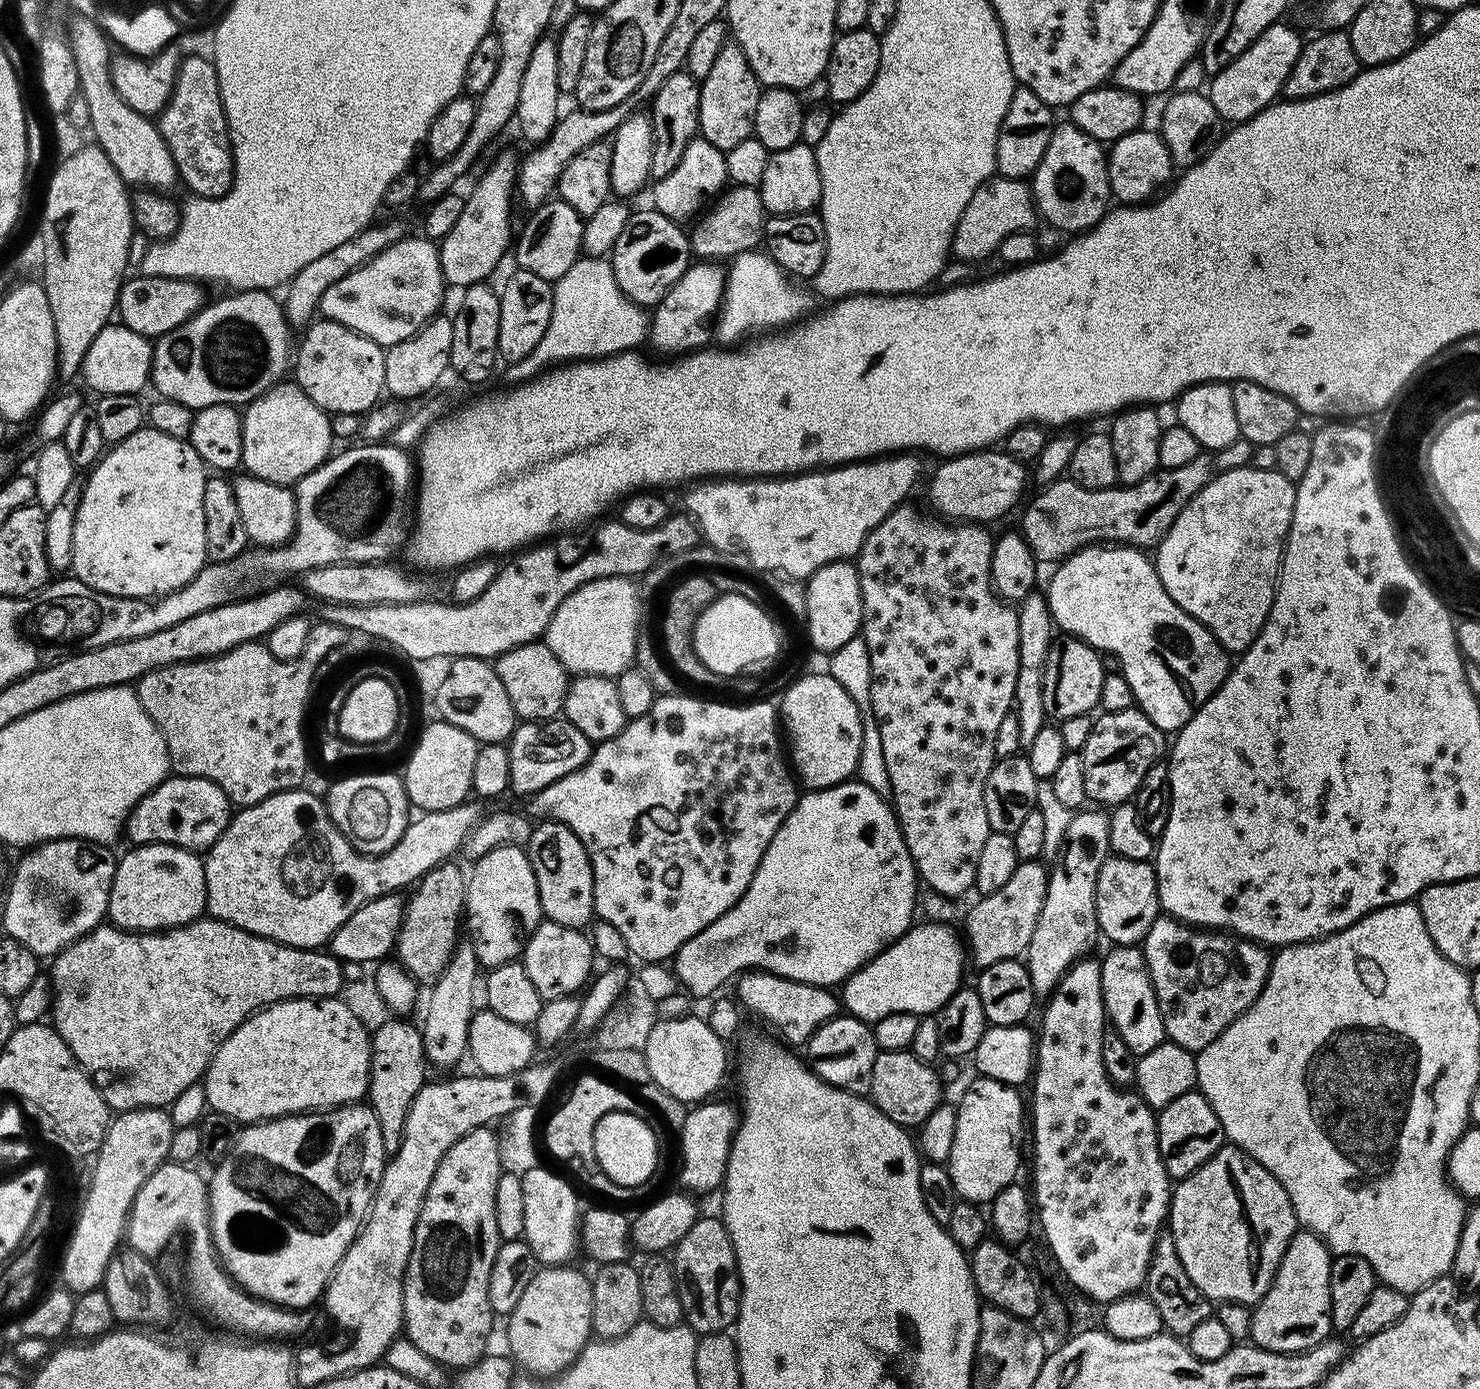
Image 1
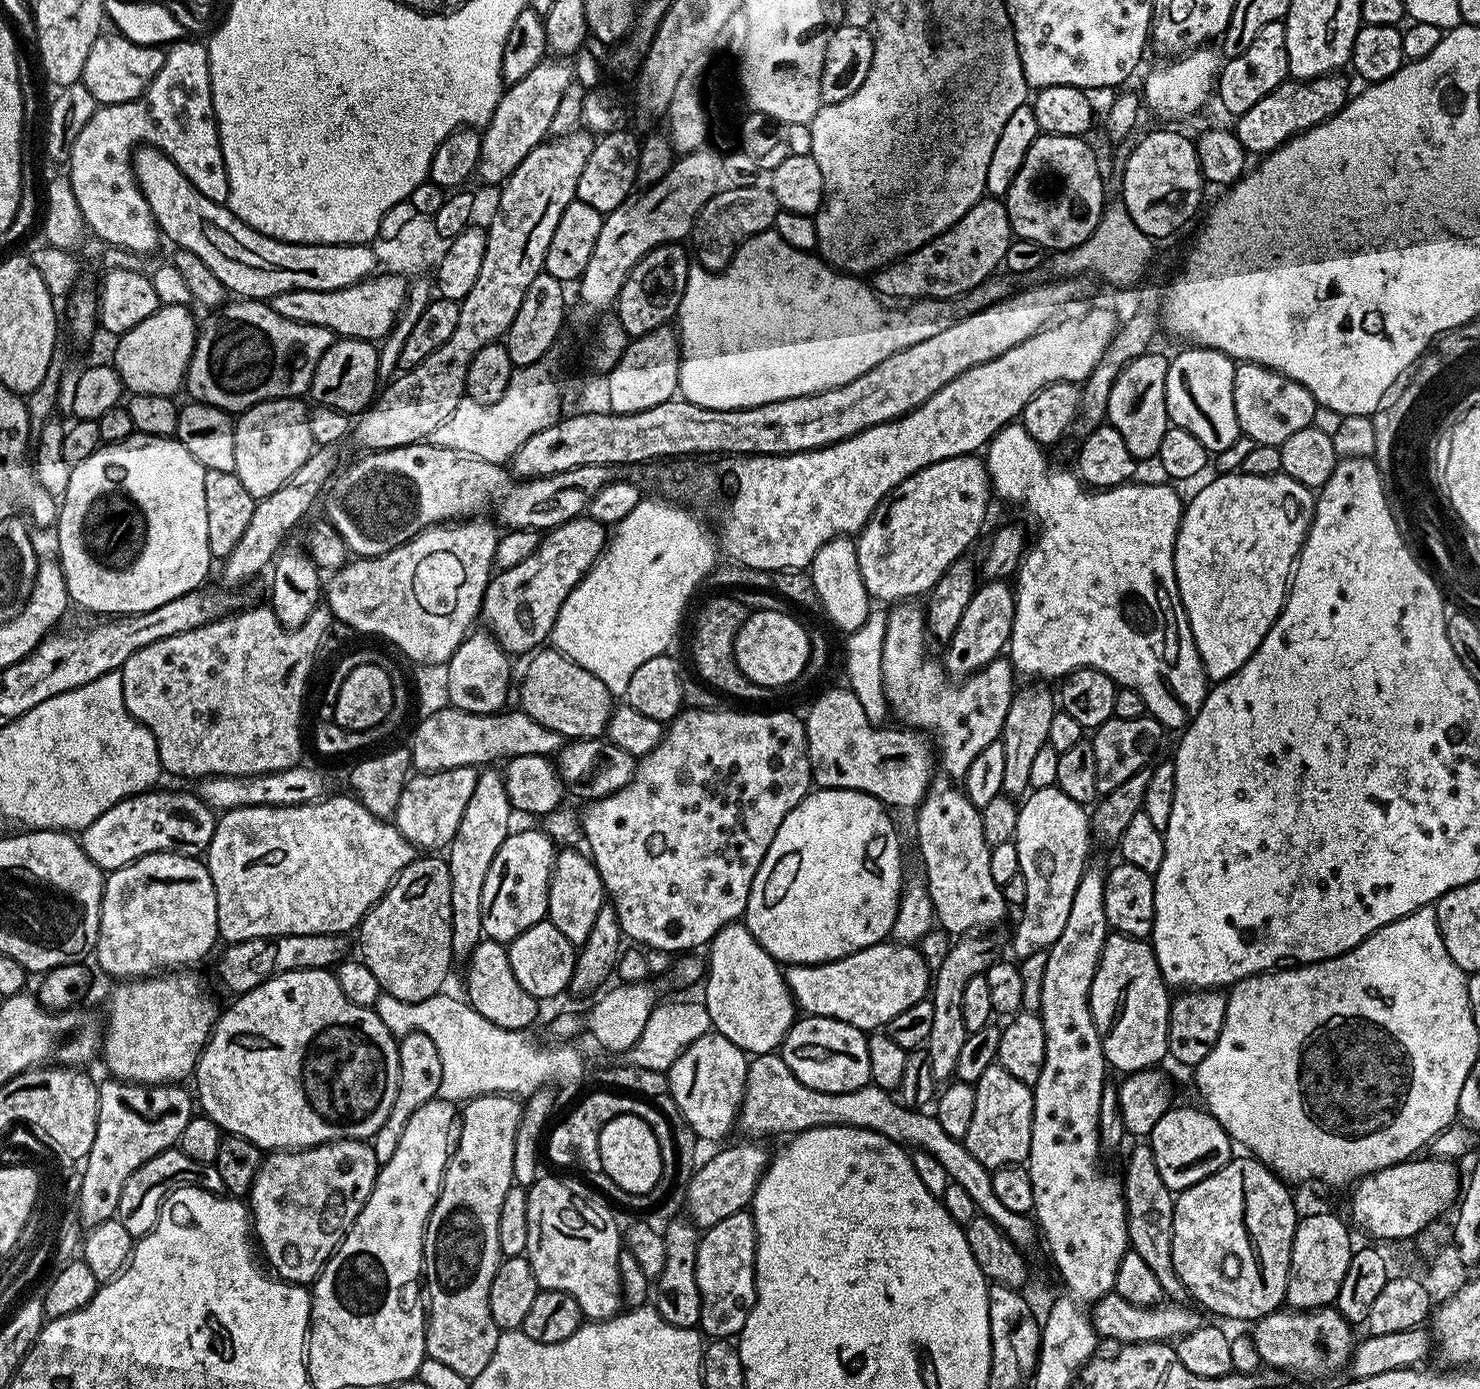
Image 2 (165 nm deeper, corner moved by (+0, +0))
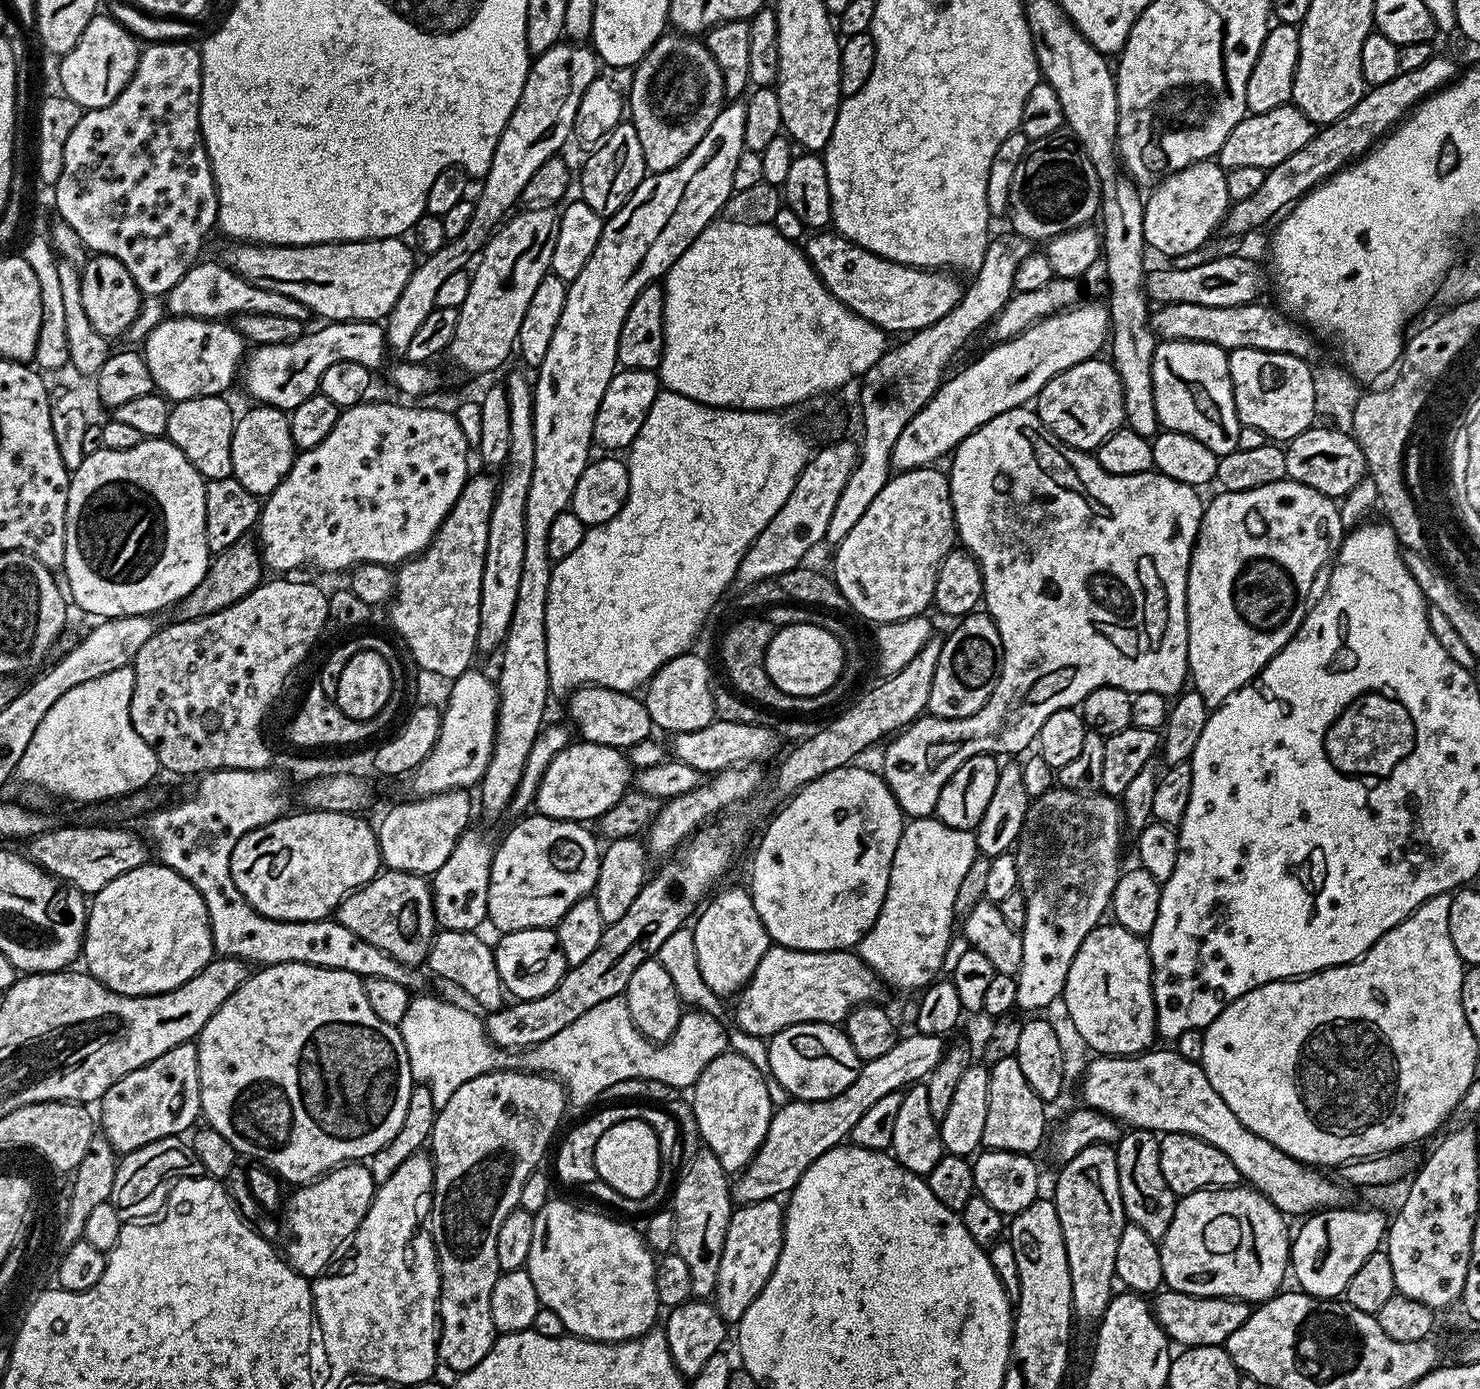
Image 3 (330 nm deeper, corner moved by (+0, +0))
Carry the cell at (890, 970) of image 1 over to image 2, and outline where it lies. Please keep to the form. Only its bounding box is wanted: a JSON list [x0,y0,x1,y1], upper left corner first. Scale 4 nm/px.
[787,942,930,1033]

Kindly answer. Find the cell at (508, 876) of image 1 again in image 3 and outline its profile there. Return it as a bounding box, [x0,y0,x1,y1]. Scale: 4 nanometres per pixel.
[488,814,602,934]

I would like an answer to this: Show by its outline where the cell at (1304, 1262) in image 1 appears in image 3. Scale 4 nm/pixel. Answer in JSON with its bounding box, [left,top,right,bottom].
[1290,1206,1386,1298]

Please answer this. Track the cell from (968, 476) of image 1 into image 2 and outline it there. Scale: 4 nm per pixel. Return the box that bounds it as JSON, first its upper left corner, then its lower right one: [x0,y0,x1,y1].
[855,455,993,602]

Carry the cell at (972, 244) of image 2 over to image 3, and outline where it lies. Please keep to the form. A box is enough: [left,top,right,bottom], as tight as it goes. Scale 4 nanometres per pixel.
[802,230,965,334]

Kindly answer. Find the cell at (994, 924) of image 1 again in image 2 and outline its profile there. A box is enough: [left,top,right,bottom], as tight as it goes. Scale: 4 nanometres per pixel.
[926,934,994,1082]

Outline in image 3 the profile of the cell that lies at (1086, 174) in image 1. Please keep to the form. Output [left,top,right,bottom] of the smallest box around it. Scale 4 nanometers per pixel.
[1006,134,1099,242]

